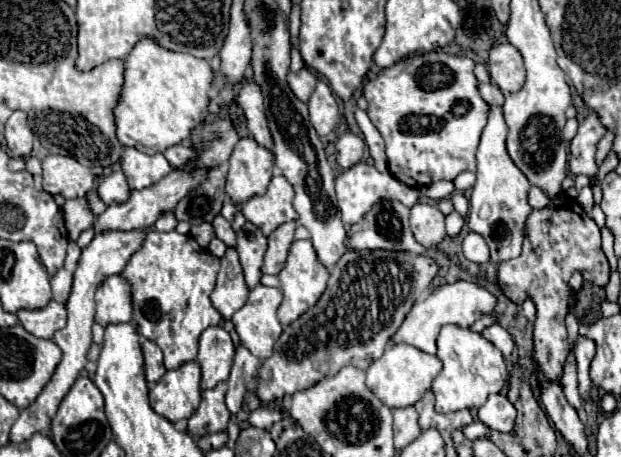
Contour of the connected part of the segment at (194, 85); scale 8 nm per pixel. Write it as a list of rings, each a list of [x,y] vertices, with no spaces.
[[[146,38],[140,40],[126,60],[122,96],[120,96],[118,106],[114,108],[118,140],[124,146],[138,148],[140,152],[142,150],[164,152],[166,148],[180,144],[202,122],[202,112],[208,108],[208,102],[210,102],[208,90],[212,88],[212,80],[214,80],[214,72],[206,60],[166,50],[166,48],[158,46],[154,40],[146,40]]]

